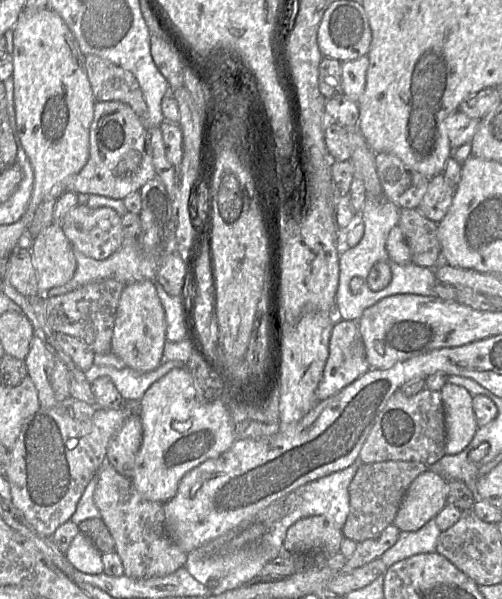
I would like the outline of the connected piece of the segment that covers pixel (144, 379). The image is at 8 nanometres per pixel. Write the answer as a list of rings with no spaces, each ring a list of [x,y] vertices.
[[[176,361],[164,362],[153,371],[141,373],[127,366],[122,369],[116,369],[111,366],[93,364],[84,372],[84,375],[90,384],[98,377],[109,377],[124,399],[124,402],[137,402],[154,382],[173,368],[182,366],[186,365]]]

